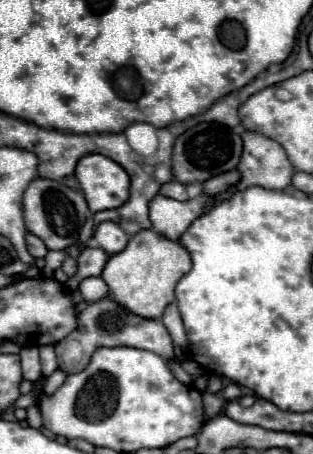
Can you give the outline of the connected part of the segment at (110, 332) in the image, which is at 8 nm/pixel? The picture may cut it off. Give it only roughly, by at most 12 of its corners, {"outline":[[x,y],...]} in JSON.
{"outline":[[109,298],[89,304],[61,344],[133,346],[167,360],[183,384],[193,382],[171,360],[161,320],[139,318]]}

